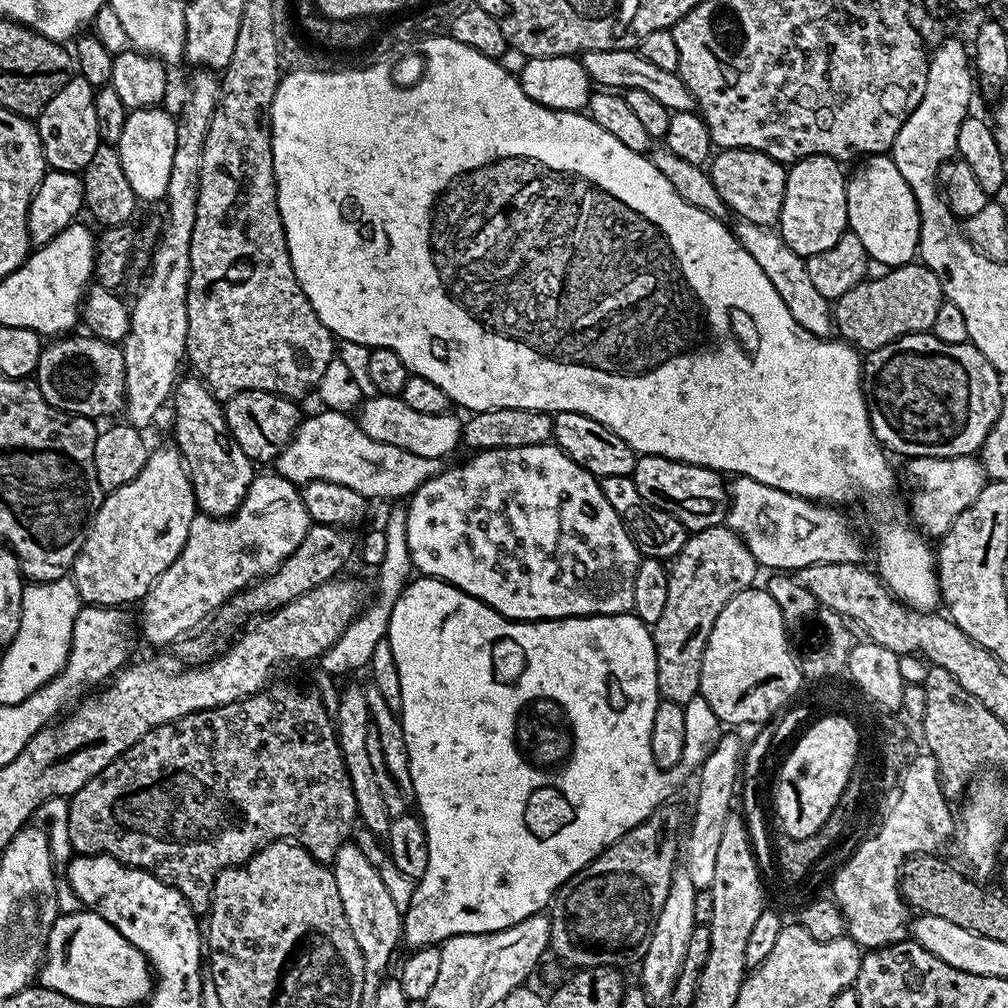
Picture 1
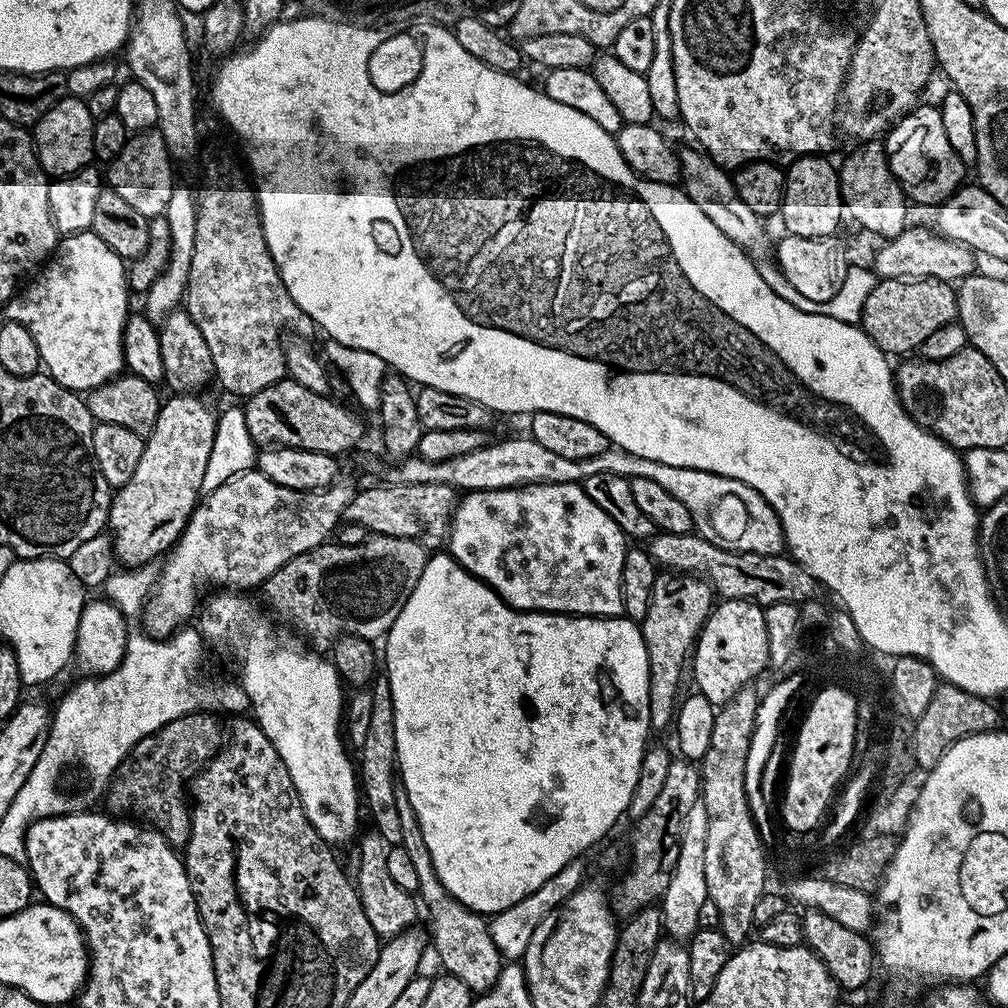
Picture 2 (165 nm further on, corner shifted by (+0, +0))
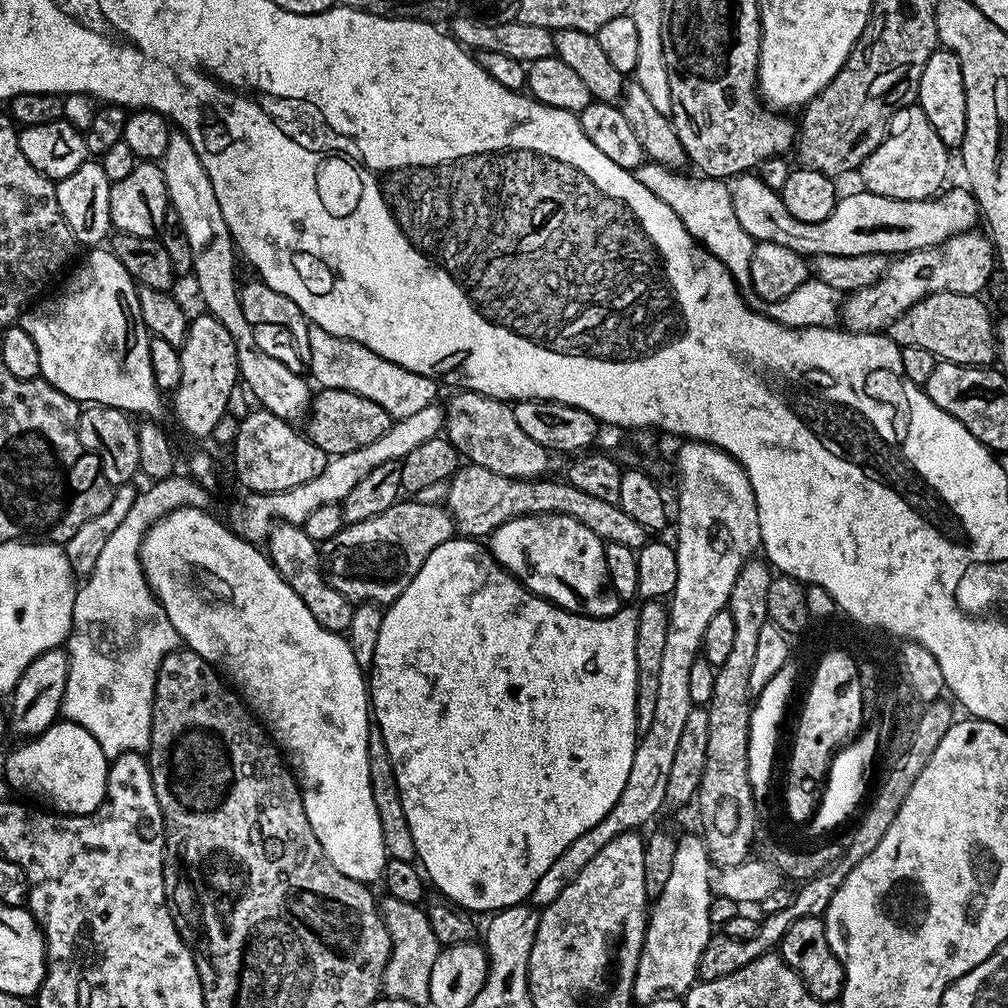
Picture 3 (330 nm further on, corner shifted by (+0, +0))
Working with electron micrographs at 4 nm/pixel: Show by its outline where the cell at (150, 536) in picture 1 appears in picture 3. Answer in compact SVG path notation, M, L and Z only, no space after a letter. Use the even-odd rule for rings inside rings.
M209 314L194 317L188 321L180 361L182 382L171 397L170 408L176 411L176 420L186 435L208 436L219 426L232 400L232 387L241 379L234 340L218 318Z

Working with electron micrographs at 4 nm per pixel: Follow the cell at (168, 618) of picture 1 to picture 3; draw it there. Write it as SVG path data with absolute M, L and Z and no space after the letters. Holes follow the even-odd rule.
M432 403L425 406L422 410L417 410L414 414L410 414L410 418L402 418L401 420L393 420L390 430L386 430L386 434L382 434L382 438L376 439L375 442L369 442L367 446L362 446L362 450L350 450L350 454L342 454L341 456L333 456L329 459L326 470L322 470L322 474L318 474L318 478L310 478L310 482L302 482L302 486L294 486L290 490L282 490L281 492L248 492L241 498L240 504L236 504L232 508L232 520L230 519L230 527L236 535L244 540L253 542L267 541L268 534L277 521L284 521L290 524L303 526L310 514L326 503L340 504L350 490L362 482L366 474L370 470L374 470L376 466L382 462L394 462L395 460L403 460L406 454L410 454L410 450L414 450L414 446L422 446L422 442L430 442L430 438L441 435L444 432L444 408L439 403Z

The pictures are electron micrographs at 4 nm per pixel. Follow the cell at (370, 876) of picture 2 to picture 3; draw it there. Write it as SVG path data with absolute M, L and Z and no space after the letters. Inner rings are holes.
M385 895L379 901L380 917L390 934L390 958L380 983L383 995L390 999L406 999L419 1006L430 998L430 970L438 958L442 945L434 934L427 911L420 904L398 902L398 898Z

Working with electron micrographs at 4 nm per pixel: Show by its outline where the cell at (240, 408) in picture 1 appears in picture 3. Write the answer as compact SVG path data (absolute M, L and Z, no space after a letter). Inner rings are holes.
M320 388L311 397L311 407L306 415L306 435L331 458L350 454L350 450L362 450L362 446L382 438L382 434L390 430L392 421L392 415L382 410L378 402L370 402L370 398L362 398L350 390Z

